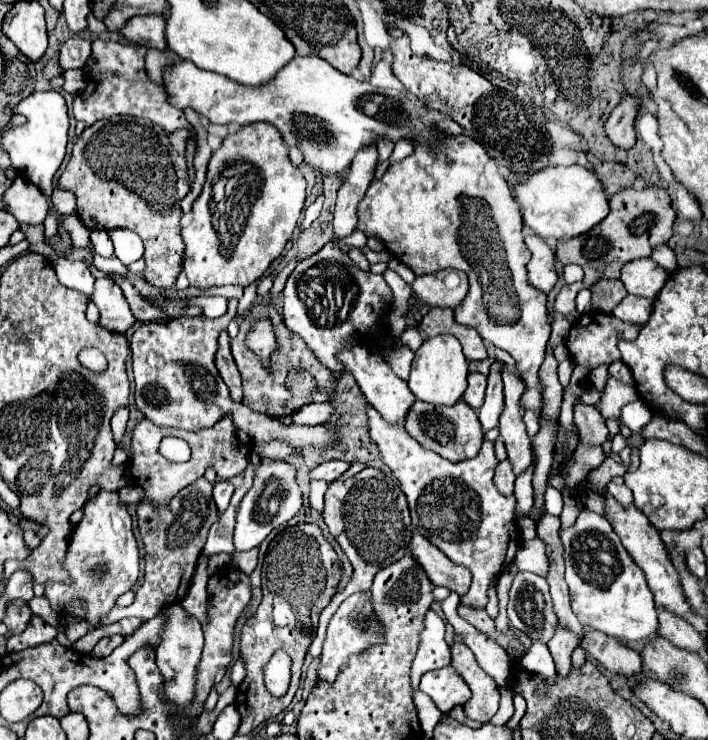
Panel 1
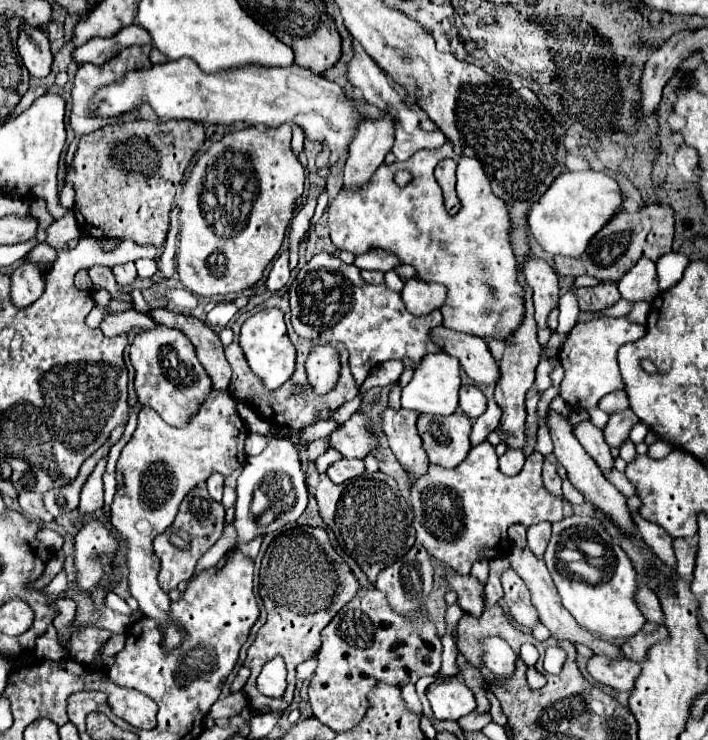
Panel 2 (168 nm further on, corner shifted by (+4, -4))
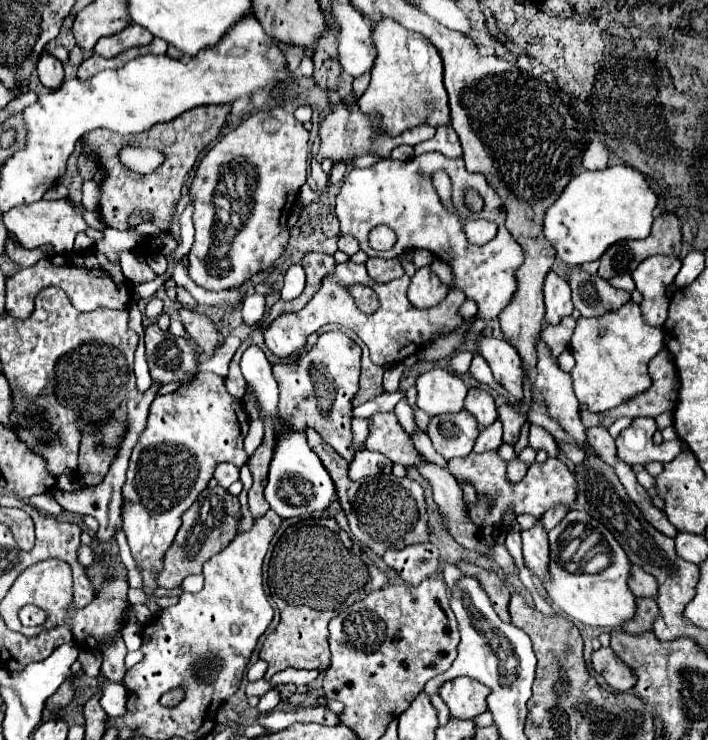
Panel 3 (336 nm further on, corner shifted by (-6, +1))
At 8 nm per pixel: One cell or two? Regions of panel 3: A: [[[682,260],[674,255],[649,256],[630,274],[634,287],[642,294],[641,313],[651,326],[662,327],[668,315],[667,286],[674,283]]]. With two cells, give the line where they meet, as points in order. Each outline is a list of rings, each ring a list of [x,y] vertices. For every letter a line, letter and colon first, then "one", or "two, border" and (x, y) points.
A: one

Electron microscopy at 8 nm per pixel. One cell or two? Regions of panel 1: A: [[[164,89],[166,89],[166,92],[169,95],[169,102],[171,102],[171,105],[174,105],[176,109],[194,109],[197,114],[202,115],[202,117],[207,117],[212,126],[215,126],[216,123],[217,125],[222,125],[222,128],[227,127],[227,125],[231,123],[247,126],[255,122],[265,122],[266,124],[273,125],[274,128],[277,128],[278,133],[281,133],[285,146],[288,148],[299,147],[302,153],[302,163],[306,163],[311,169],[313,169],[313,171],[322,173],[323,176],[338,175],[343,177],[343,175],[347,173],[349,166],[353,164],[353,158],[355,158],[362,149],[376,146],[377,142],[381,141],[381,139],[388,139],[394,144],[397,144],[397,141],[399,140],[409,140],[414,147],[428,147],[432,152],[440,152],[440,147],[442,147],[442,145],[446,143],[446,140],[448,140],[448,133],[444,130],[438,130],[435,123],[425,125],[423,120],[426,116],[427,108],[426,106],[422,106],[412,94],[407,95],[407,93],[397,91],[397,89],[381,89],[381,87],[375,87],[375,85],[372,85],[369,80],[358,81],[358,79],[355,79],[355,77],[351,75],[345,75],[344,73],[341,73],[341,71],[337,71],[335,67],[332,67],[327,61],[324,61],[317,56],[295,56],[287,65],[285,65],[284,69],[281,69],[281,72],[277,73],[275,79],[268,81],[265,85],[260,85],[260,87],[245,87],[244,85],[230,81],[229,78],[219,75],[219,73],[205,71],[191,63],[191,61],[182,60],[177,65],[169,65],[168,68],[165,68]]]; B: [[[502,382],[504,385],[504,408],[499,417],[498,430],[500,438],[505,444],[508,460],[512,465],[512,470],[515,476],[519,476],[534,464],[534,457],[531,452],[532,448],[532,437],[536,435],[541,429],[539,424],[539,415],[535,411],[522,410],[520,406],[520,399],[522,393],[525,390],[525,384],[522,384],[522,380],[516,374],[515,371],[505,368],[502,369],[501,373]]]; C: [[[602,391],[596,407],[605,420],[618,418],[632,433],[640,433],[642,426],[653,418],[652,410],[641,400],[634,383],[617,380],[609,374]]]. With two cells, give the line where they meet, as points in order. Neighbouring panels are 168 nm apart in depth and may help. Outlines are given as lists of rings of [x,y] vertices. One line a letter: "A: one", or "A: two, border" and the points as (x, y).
A: one
B: two, border (523, 410), (521, 412), (521, 419), (526, 433), (531, 438)
C: two, border (640, 398), (628, 402), (619, 411), (619, 418)

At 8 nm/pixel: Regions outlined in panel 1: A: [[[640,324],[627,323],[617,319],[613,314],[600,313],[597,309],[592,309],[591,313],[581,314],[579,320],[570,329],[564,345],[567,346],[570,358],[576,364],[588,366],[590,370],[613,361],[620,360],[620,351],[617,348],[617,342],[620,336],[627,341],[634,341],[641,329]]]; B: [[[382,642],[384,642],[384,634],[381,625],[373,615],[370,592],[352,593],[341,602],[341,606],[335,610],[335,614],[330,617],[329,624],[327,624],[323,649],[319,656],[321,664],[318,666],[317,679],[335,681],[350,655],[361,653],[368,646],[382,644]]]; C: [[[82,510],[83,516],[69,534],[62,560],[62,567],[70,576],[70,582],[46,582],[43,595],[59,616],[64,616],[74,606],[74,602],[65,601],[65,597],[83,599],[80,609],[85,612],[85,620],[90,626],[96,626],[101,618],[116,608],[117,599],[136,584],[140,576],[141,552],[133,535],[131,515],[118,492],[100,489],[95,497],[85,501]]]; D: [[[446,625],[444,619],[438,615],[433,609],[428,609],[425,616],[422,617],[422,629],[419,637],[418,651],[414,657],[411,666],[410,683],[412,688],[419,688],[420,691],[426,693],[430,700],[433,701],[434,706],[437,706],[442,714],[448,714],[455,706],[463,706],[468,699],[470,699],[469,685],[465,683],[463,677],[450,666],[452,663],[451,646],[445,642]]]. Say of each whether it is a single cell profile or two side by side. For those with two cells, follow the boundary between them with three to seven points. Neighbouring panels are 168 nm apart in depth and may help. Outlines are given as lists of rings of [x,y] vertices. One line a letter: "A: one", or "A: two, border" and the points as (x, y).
A: one
B: one
C: one
D: two, border (449, 666), (428, 670), (420, 678), (418, 687)

